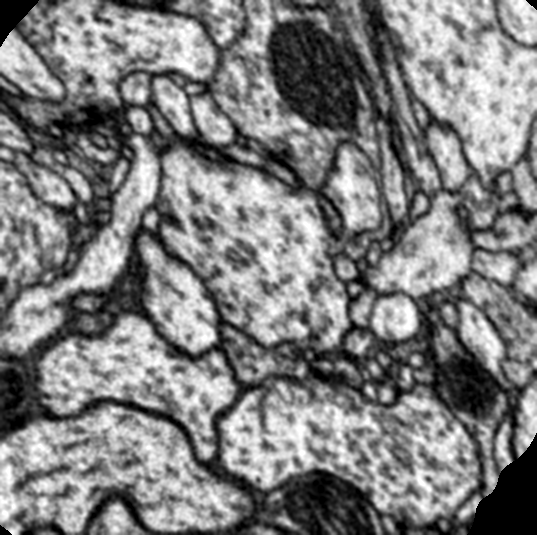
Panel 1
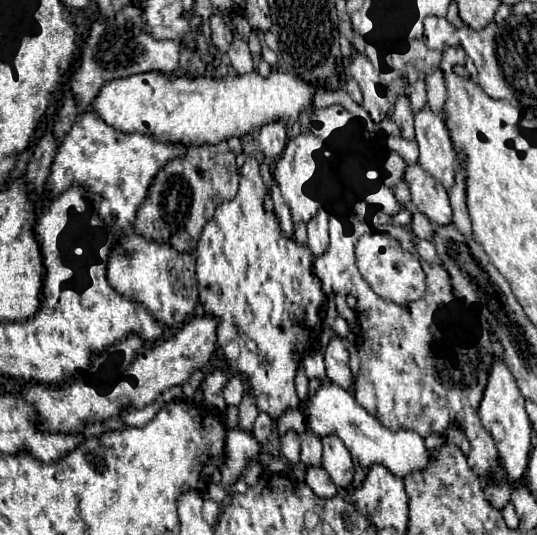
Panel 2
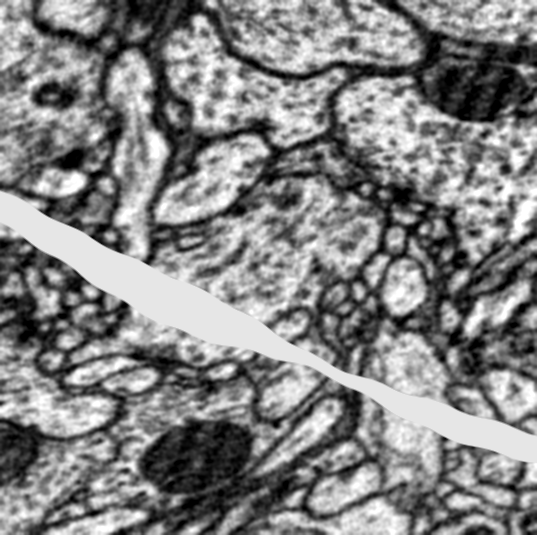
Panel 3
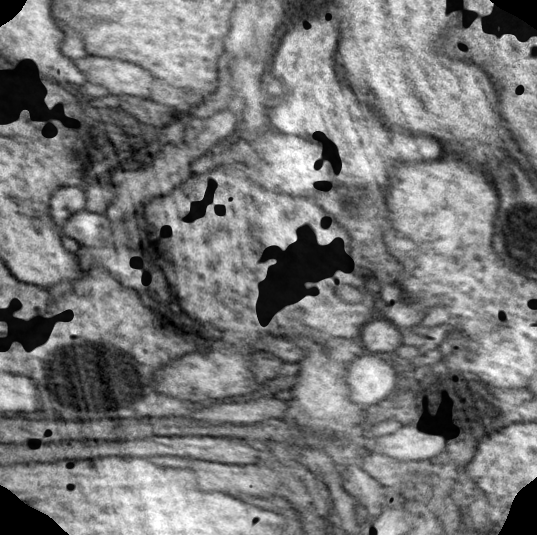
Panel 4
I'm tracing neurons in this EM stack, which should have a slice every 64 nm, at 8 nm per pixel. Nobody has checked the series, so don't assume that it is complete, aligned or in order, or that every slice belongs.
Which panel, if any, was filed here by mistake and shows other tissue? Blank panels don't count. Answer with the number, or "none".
none

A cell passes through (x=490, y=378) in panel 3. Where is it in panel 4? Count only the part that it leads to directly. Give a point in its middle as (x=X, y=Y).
(x=389, y=523)

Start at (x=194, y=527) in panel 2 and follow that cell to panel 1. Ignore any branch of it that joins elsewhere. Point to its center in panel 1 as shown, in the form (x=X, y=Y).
(x=52, y=188)

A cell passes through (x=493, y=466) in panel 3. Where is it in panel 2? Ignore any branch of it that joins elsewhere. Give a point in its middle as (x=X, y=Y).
(x=478, y=0)

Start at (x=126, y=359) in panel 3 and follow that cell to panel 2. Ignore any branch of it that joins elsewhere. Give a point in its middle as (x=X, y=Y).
(x=337, y=459)

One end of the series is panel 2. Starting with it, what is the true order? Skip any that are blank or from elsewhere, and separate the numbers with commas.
2, 4, 1, 3

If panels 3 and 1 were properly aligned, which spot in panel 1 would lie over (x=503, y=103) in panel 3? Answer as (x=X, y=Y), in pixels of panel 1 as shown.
(x=365, y=519)

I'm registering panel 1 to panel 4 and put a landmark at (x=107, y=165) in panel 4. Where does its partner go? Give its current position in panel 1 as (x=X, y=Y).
(x=118, y=136)

